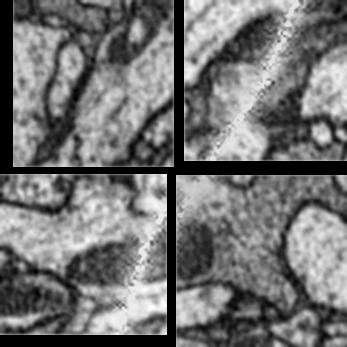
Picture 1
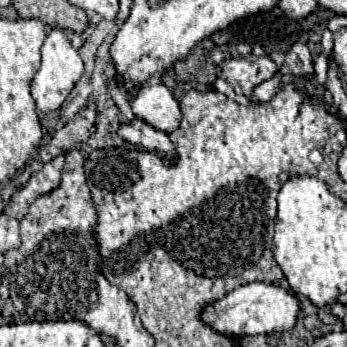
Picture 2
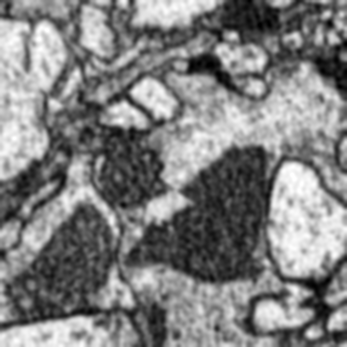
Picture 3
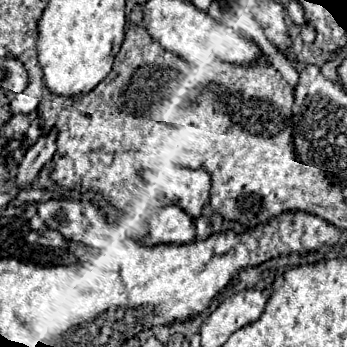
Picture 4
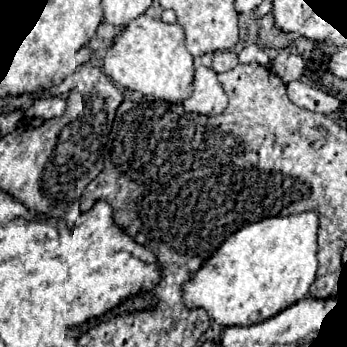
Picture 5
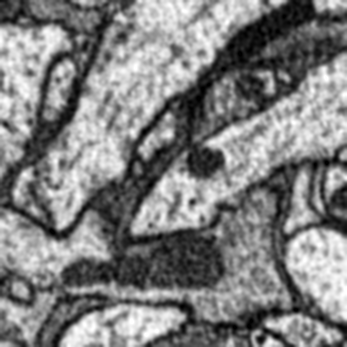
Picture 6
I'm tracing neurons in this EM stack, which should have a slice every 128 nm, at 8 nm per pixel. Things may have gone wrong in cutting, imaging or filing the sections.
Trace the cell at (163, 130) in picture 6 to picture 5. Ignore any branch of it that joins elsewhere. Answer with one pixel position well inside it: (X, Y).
(208, 99)

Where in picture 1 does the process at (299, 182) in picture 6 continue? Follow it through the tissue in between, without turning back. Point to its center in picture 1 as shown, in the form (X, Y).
(321, 131)

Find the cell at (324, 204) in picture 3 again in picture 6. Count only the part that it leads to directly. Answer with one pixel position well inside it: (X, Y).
(331, 274)

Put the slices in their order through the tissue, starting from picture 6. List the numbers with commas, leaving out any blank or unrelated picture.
6, 1, 4, 2, 3, 5

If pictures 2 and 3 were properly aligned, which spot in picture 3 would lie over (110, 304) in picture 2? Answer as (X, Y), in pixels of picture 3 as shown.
(118, 311)

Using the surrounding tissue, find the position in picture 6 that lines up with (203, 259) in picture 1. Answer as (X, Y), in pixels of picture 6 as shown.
(199, 264)

